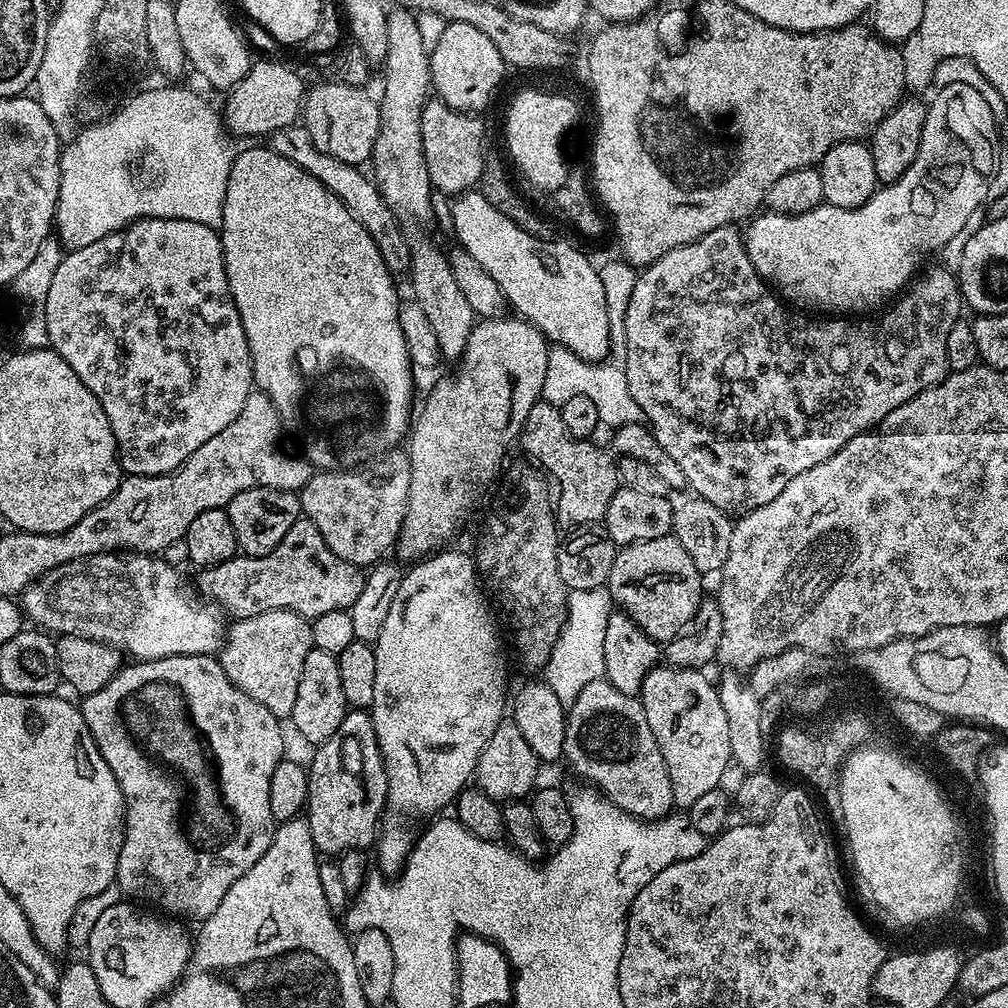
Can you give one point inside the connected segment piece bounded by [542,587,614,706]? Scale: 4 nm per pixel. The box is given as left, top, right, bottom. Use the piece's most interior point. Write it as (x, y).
(576, 660)

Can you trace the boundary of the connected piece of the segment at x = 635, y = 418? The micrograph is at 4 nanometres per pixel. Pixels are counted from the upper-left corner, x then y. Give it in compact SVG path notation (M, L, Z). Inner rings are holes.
M623 258L608 260L598 268L602 278L602 290L606 290L606 310L610 318L609 354L601 361L591 361L578 358L568 348L553 347L547 358L545 381L541 390L541 399L556 407L564 405L567 399L582 396L590 399L597 408L601 425L610 426L615 430L624 424L639 423L644 411L638 402L634 401L626 383L626 306L630 302L630 294L634 294L637 269Z

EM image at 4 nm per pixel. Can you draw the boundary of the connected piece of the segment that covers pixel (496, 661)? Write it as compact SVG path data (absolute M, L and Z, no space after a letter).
M440 550L419 562L413 563L405 571L400 579L398 594L394 594L394 602L390 605L390 614L386 614L386 622L382 625L382 634L378 634L375 642L376 650L376 670L374 677L374 702L371 706L372 721L374 722L374 734L378 738L380 753L384 759L384 769L386 770L386 782L388 783L388 802L386 805L386 815L378 829L378 835L374 845L374 864L376 864L385 877L395 877L408 862L408 856L412 853L414 843L414 832L408 825L408 816L428 816L435 817L444 807L451 805L456 797L469 787L470 781L475 777L478 758L482 750L494 738L494 730L506 716L506 700L504 704L504 691L508 688L508 664L504 661L504 648L500 645L500 632L496 629L496 620L492 617L492 612L488 609L488 604L484 601L484 596L480 593L481 581L478 579L478 567L475 559L464 552L448 552Z

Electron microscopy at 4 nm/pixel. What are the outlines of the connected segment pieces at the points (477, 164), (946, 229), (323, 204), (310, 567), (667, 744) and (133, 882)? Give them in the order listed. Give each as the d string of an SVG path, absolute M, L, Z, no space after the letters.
M430 98L422 110L422 154L426 154L426 171L430 174L433 189L442 191L449 198L455 198L461 192L471 192L479 185L484 169L486 151L484 152L484 124L476 114L459 112L439 98Z
M956 82L936 94L928 104L918 154L914 162L910 162L910 170L892 184L877 187L875 194L862 206L839 208L825 202L797 216L783 216L768 210L765 216L757 215L747 225L744 248L754 270L758 270L760 279L771 285L785 301L801 304L796 306L804 310L817 308L820 314L871 313L868 312L871 308L878 307L883 300L891 301L897 293L907 289L921 267L919 264L931 252L939 253L944 249L946 242L962 230L966 218L970 218L974 210L985 207L988 183L998 159L997 120L982 94L971 86Z
M245 147L238 155L234 166L230 170L230 178L226 182L226 198L222 206L222 222L218 229L222 250L224 251L224 265L226 266L226 278L230 286L230 294L234 298L234 306L238 306L238 314L242 318L242 330L246 330L246 342L250 346L250 358L252 359L252 378L255 387L261 392L265 392L274 402L274 406L280 411L281 421L291 420L292 412L296 409L296 396L300 396L300 388L306 383L308 375L318 366L331 364L337 354L341 358L348 356L348 360L357 360L359 364L364 364L364 368L369 368L371 372L376 372L380 376L380 384L384 384L384 392L388 392L388 420L386 430L387 439L405 439L410 428L410 417L412 412L412 376L414 369L412 357L408 355L408 343L404 337L404 331L400 325L400 305L402 297L396 293L394 273L386 266L374 238L346 210L346 206L318 178L310 175L305 168L290 162L290 158L282 158L282 154L272 151L271 147L247 148Z
M306 518L290 526L290 534L265 556L237 554L226 562L203 569L194 580L199 595L220 605L232 618L257 616L266 610L290 610L299 616L315 618L330 610L352 609L362 594L365 573L348 564L326 546L326 538Z
M657 666L646 674L638 697L646 710L646 722L650 722L658 750L662 750L666 774L670 774L672 803L680 810L687 810L702 794L721 787L720 779L732 764L726 710L722 710L717 685L704 675L699 668Z
M215 655L167 656L161 660L132 662L129 668L128 665L121 667L120 671L110 678L110 682L106 682L106 686L102 686L102 690L94 690L94 694L83 697L82 703L79 705L79 710L82 715L84 715L86 726L90 726L90 734L94 738L94 742L98 746L102 758L106 758L106 762L118 782L118 786L122 790L122 798L124 799L124 841L122 842L122 854L118 858L118 870L116 871L116 884L121 893L136 902L145 900L145 902L148 903L145 905L151 906L161 913L171 914L176 918L183 918L185 921L196 920L195 922L203 922L208 920L210 914L214 914L214 910L218 910L222 898L226 898L226 890L230 890L230 886L234 886L234 882L238 882L238 878L242 878L242 874L246 874L246 870L250 870L250 866L254 866L254 862L258 862L258 858L262 858L262 854L266 854L266 850L272 841L274 821L270 814L270 778L274 774L274 766L278 766L278 762L285 759L286 756L286 752L284 752L284 732L280 729L281 721L274 714L270 714L270 710L266 710L266 706L262 706L262 702L258 702L254 698L250 698L250 694L238 690L238 686L234 686L234 682L230 682L230 678L226 678L219 659L217 659Z

